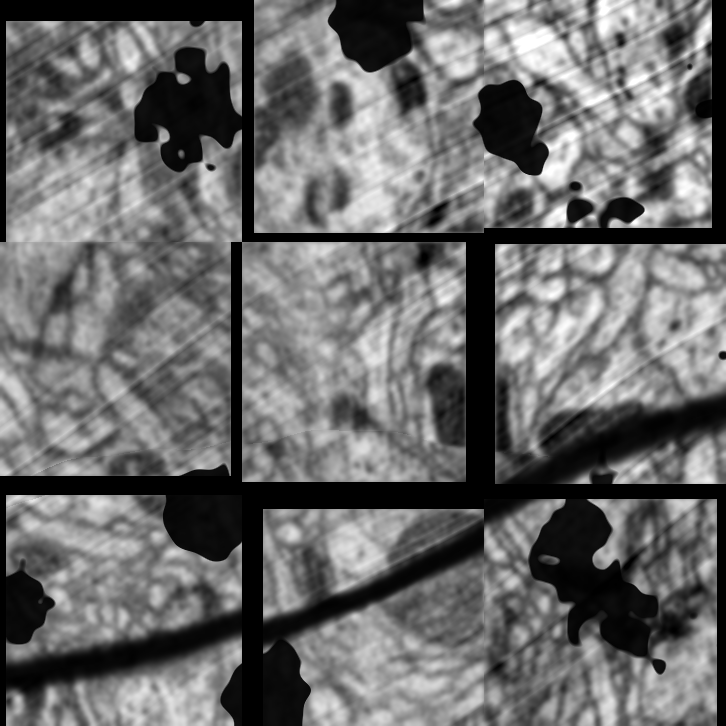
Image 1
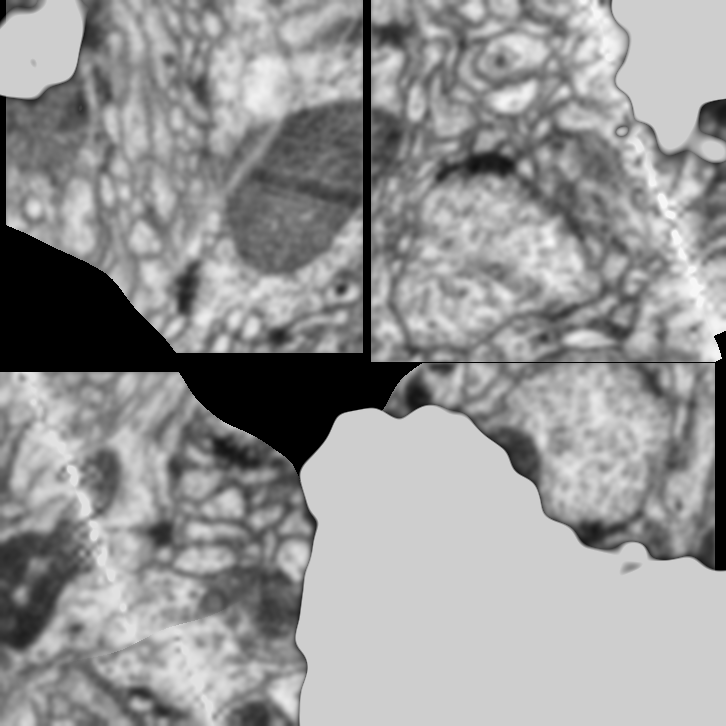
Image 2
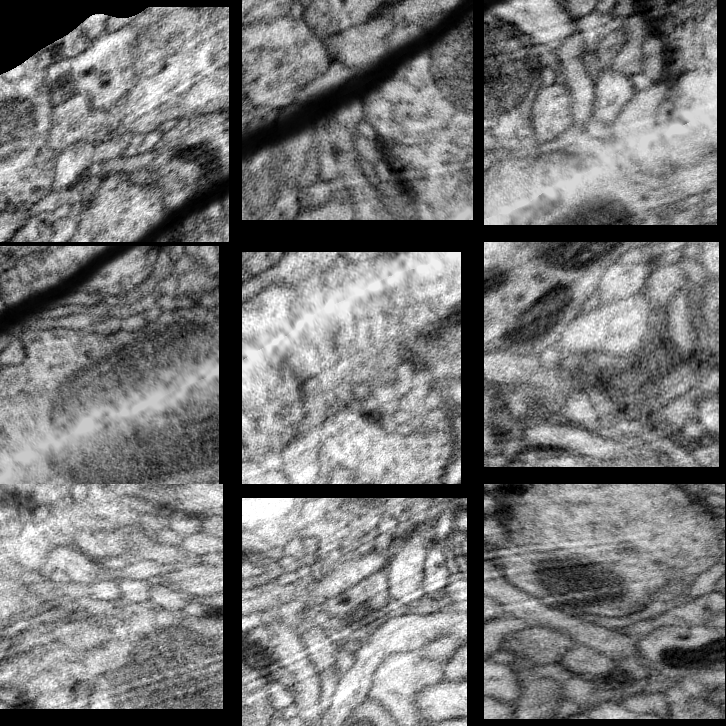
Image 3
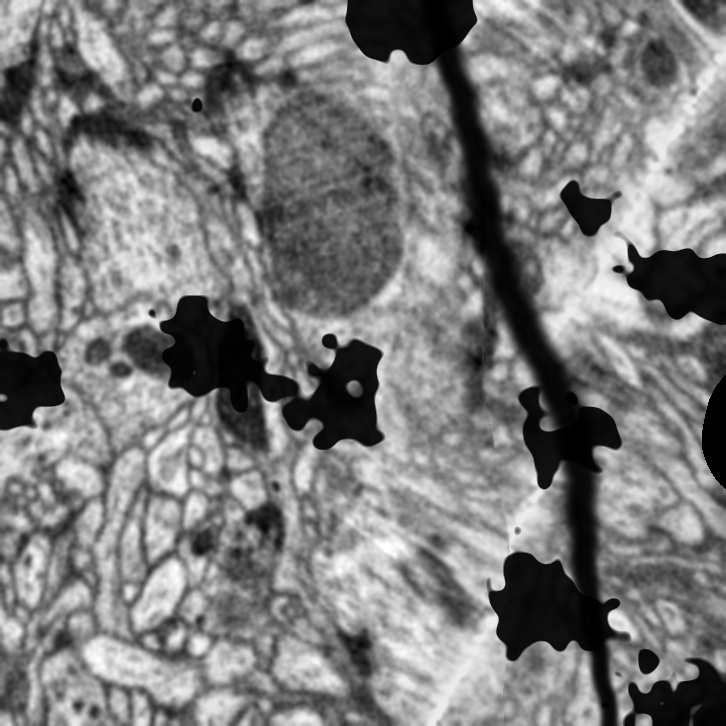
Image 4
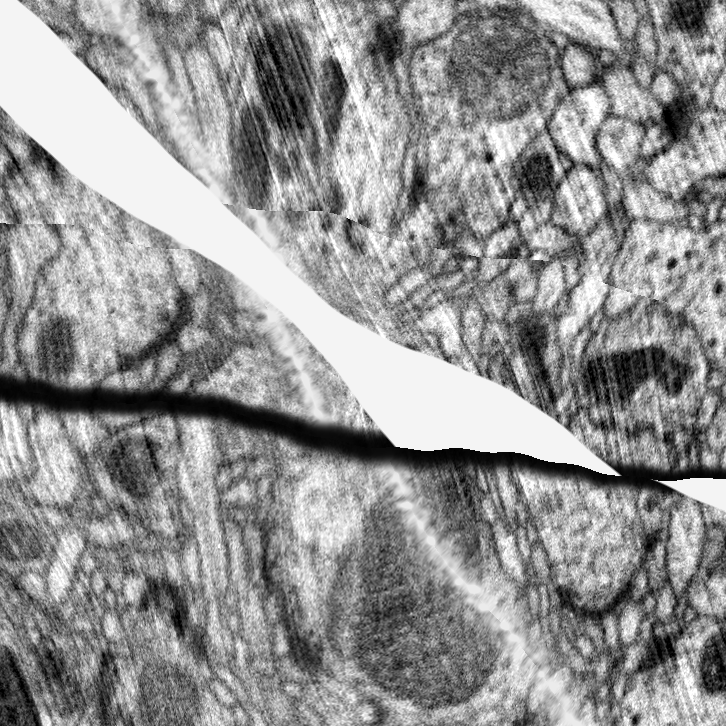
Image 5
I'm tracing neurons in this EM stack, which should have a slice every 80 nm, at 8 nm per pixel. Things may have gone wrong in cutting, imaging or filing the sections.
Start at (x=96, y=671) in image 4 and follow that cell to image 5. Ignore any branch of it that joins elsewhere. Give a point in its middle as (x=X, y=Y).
(x=563, y=6)

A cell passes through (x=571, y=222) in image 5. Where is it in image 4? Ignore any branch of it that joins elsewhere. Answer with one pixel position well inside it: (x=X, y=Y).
(x=161, y=523)

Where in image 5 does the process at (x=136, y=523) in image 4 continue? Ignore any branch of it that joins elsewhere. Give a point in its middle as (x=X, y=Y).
(x=621, y=140)

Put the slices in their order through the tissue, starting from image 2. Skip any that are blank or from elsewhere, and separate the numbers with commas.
2, 3, 5, 1, 4

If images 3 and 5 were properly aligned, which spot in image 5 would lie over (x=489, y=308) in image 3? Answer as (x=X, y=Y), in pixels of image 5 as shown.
(x=330, y=253)

